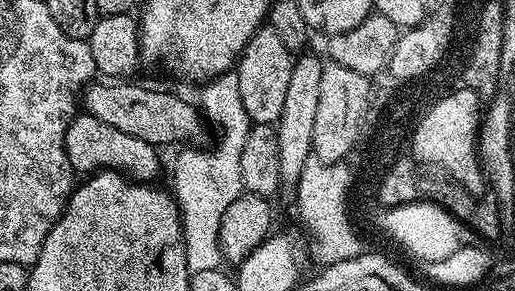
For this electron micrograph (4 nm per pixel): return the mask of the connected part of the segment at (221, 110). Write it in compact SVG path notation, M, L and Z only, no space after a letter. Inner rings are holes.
M234 72L218 74L217 77L204 81L201 89L203 91L199 94L198 105L201 107L202 117L210 125L212 122L223 135L212 150L180 149L183 151L175 158L175 171L171 174L172 187L170 186L175 203L179 205L185 260L187 269L192 274L218 270L224 265L219 243L221 216L225 216L225 208L229 208L229 204L244 193L241 148L245 146L245 136L249 136L253 125L250 116L245 112L245 104L241 104L241 88Z

